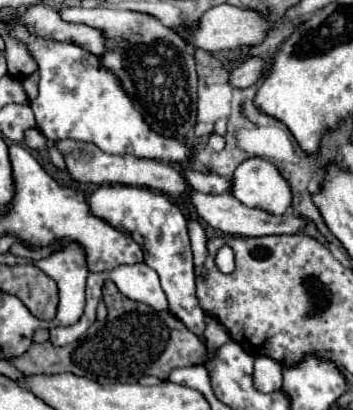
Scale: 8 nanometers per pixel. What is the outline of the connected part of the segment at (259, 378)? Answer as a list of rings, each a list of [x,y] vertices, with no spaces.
[[[255,357],[255,371],[253,371],[253,387],[261,393],[275,393],[281,389],[281,363],[271,357]]]

